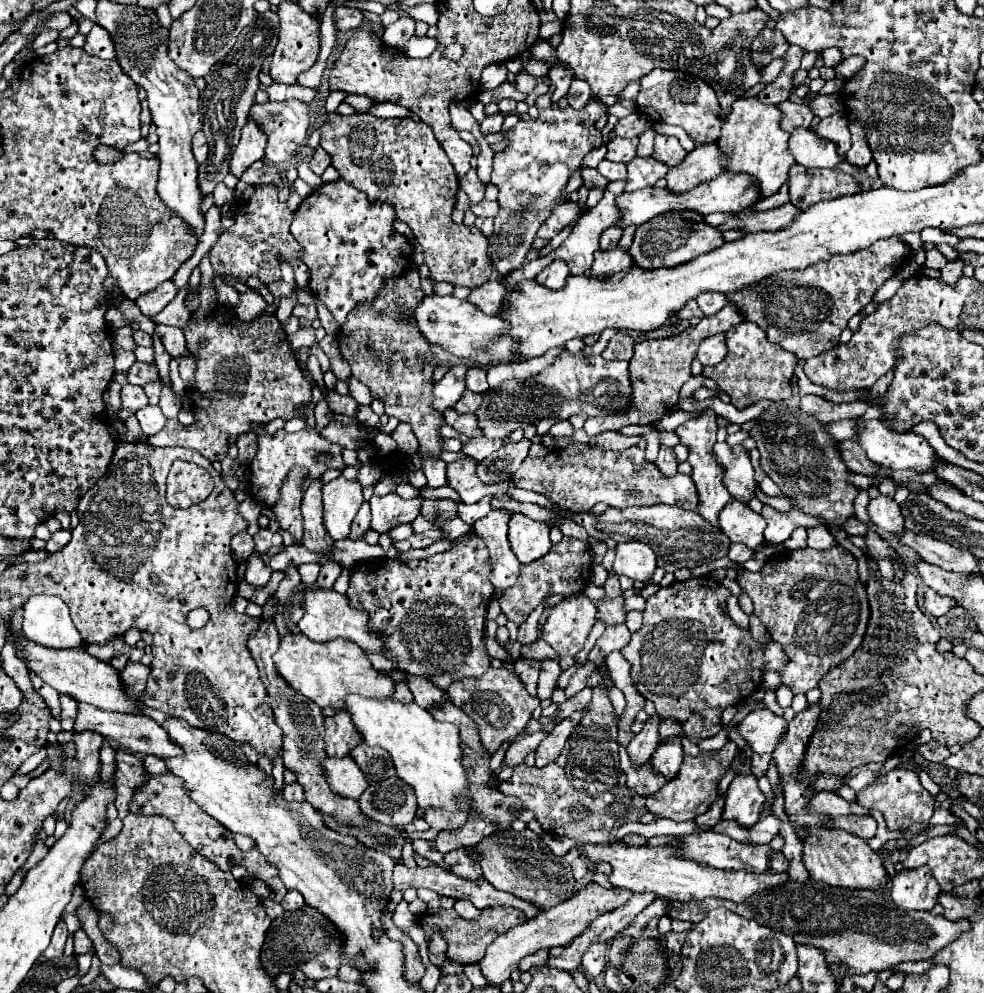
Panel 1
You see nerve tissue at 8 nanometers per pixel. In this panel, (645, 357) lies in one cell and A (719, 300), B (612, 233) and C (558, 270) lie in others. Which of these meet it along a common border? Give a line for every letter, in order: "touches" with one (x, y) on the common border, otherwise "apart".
A: touches (717, 311)
B: apart
C: apart

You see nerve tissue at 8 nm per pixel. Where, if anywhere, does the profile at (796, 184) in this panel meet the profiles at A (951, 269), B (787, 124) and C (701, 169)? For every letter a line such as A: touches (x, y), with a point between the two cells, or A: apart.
A: apart
B: apart
C: apart

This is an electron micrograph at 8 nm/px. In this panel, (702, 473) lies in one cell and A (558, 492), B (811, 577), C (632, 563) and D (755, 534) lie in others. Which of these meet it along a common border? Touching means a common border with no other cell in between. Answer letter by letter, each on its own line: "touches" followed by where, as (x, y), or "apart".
A: touches (695, 491)
B: apart
C: apart
D: touches (720, 512)

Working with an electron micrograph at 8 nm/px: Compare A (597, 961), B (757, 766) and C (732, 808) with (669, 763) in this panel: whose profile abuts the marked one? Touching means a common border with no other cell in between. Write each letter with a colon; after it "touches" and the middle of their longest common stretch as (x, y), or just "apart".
A: apart
B: apart
C: apart

